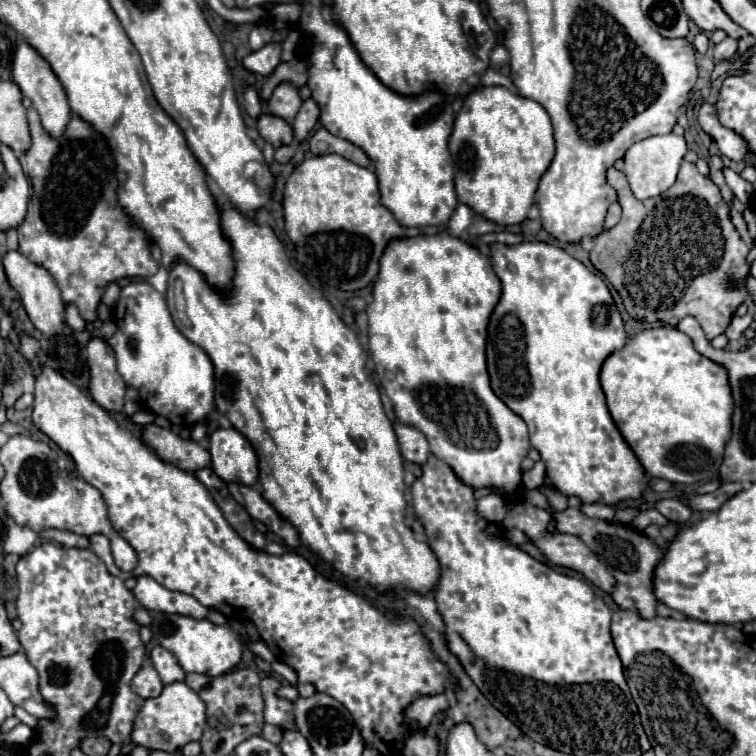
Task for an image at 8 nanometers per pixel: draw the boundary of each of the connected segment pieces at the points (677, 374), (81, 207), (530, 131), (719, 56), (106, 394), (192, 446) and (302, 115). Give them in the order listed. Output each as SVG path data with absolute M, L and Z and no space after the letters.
M674 326L642 330L628 338L626 346L612 352L600 370L600 384L614 424L632 452L638 456L644 472L676 484L694 484L712 478L724 456L728 428L732 428L732 394L728 392L728 374L712 360L700 356L692 340Z
M28 108L28 124L30 124L32 144L30 144L30 148L28 148L24 154L18 156L18 160L20 160L26 176L30 178L34 192L32 192L30 202L28 202L26 218L24 218L22 224L18 226L20 252L22 252L24 256L28 256L34 264L44 266L44 268L54 276L54 280L58 282L58 288L62 290L62 300L64 300L64 304L74 304L74 306L80 310L80 316L82 316L86 322L94 322L94 320L98 320L98 306L100 306L102 294L104 294L104 290L108 288L108 284L118 282L118 280L122 280L122 278L150 278L152 274L156 274L158 262L152 258L152 252L150 252L152 240L148 238L148 234L146 234L138 224L134 224L134 222L130 220L130 216L128 216L128 214L124 212L124 208L120 206L120 202L118 202L118 192L116 192L116 190L118 190L118 178L116 178L116 160L114 160L114 154L112 154L106 138L104 138L98 130L94 130L92 124L84 122L78 114L72 114L72 118L70 118L70 122L68 122L68 128L64 130L64 134L58 136L58 138L54 138L54 136L50 136L50 134L42 128L42 122L40 122L40 116L38 116L36 108Z
M504 86L478 88L464 98L464 106L456 116L448 146L452 152L454 164L460 164L460 166L454 166L456 168L454 184L456 184L458 202L470 206L480 216L494 220L502 226L518 224L526 220L528 208L534 202L538 180L546 172L554 156L554 136L552 136L550 116L548 112L544 112L540 104L524 96L516 96Z
M724 38L720 44L716 44L716 48L714 48L714 58L718 60L718 62L722 62L722 60L730 60L730 58L734 58L738 54L738 42L736 40L732 40L732 38Z
M92 338L85 347L84 355L90 368L88 394L110 414L124 414L126 384L116 370L112 348L102 338Z
M148 424L142 438L164 462L174 464L180 470L196 472L210 466L210 452L204 446L192 440L182 440L166 428Z
M310 98L306 102L302 102L302 108L300 112L296 114L296 118L292 120L292 130L294 130L294 138L296 142L304 142L306 136L310 134L310 130L314 128L316 120L320 116L320 110L318 110L318 104Z

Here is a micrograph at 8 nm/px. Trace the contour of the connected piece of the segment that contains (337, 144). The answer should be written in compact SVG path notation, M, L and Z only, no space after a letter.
M320 128L312 138L310 138L310 152L312 154L340 154L344 156L346 160L358 164L358 166L370 166L370 160L368 156L358 148L354 146L352 142L344 140L344 138L338 138L334 134L330 134L328 130Z

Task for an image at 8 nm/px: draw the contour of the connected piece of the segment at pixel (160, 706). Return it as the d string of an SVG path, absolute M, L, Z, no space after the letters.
M176 682L164 686L158 698L148 698L144 702L144 706L140 708L134 720L130 740L132 744L140 744L150 750L164 750L172 754L178 748L184 748L188 742L200 740L204 732L204 724L206 724L206 704L186 682Z

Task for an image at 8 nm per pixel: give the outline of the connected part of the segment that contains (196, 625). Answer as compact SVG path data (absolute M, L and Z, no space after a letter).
M152 612L152 632L160 646L168 648L184 668L184 672L196 672L206 676L222 676L232 672L242 658L242 644L238 634L230 626L216 626L204 620L192 620L188 616L160 616Z

